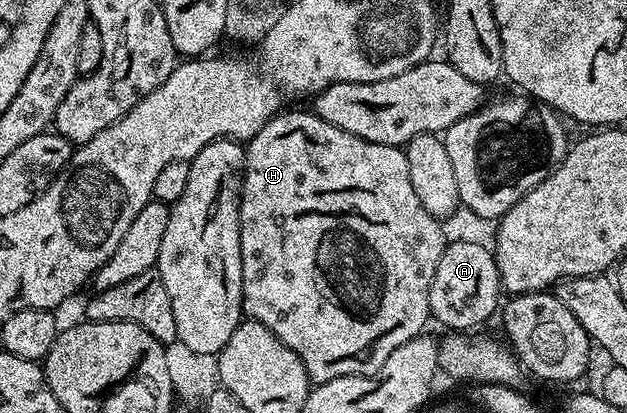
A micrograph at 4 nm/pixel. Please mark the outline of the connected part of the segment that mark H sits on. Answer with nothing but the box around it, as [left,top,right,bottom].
[239,110,445,383]

